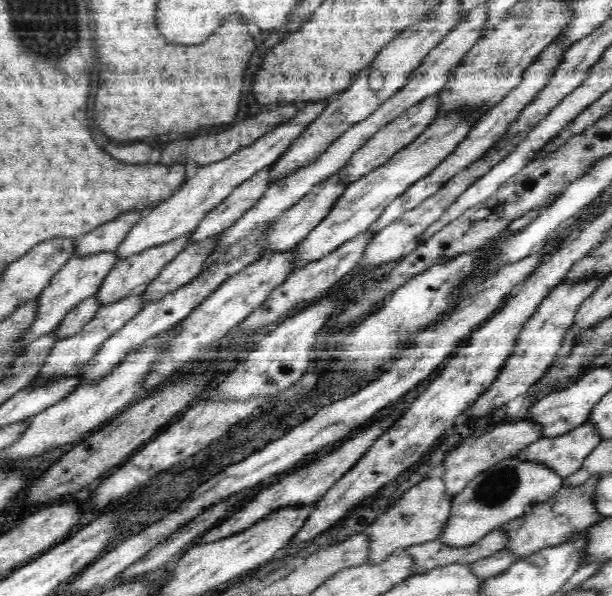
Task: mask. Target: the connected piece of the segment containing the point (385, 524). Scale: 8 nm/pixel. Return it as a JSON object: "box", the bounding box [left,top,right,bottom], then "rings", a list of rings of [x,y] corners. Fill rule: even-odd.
{"box":[367,473,451,564],"rings":[[[431,473],[424,475],[424,481],[418,477],[418,483],[410,489],[402,490],[400,501],[390,507],[388,511],[377,517],[370,525],[370,549],[367,549],[367,564],[379,564],[394,553],[401,552],[411,545],[436,541],[440,535],[440,529],[447,522],[450,515],[451,499],[447,497],[442,480]]]}

